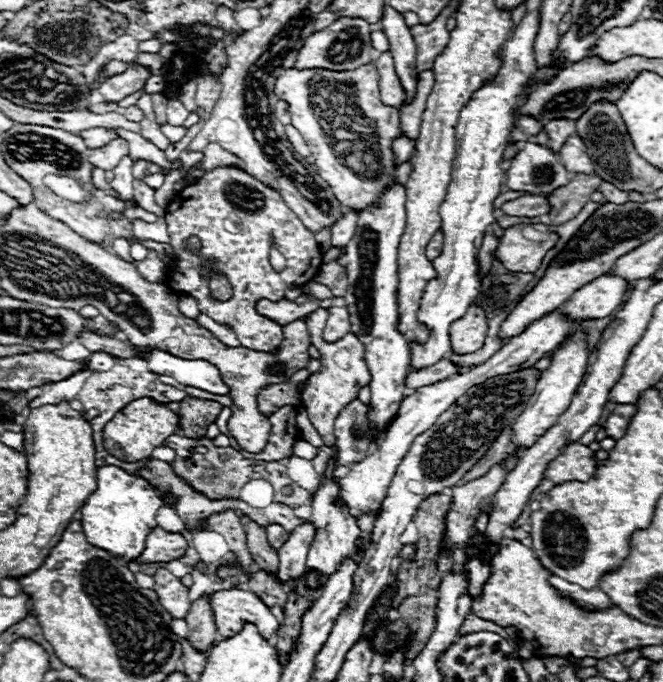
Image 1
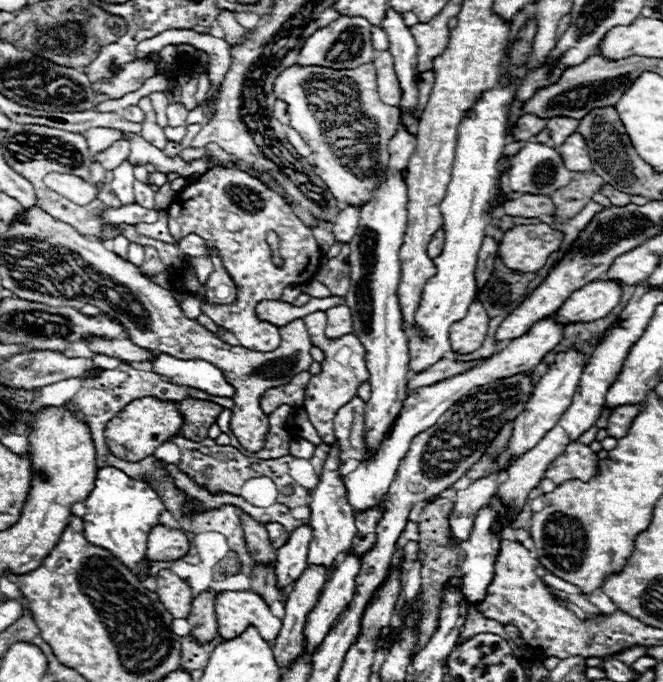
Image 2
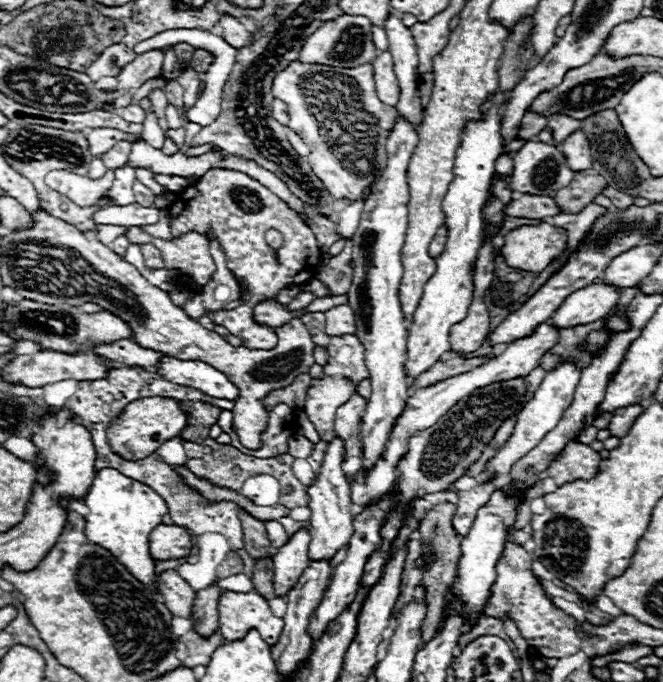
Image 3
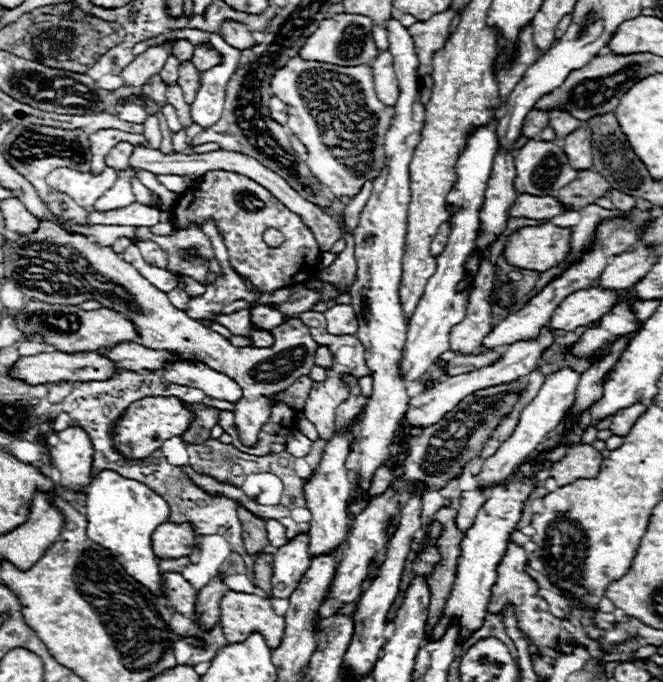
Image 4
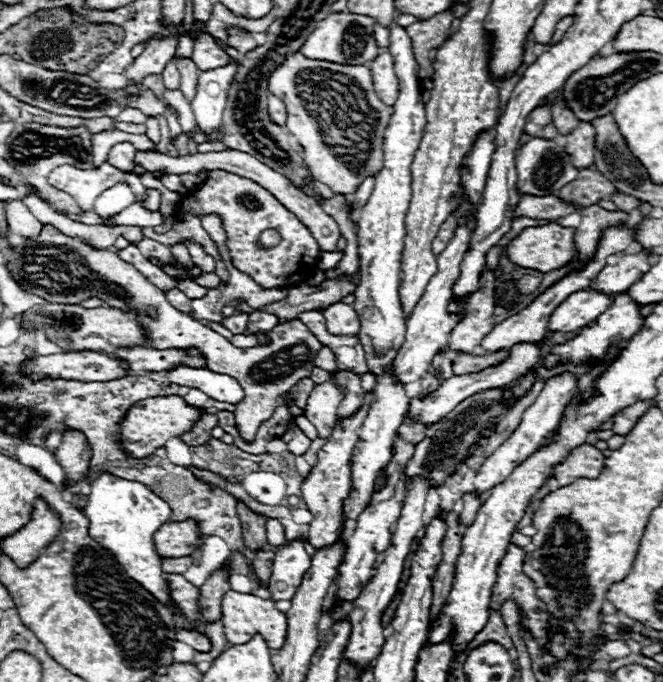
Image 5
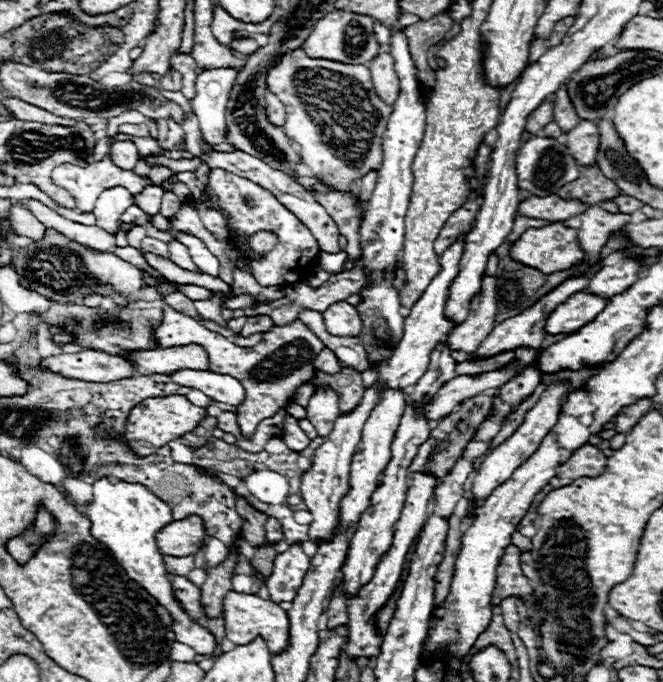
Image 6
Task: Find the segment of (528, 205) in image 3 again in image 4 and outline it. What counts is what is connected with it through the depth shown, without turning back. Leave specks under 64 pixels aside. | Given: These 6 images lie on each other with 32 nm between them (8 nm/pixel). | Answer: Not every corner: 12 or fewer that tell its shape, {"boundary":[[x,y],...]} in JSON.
{"boundary":[[520,194],[516,218],[552,220],[570,212],[554,196]]}

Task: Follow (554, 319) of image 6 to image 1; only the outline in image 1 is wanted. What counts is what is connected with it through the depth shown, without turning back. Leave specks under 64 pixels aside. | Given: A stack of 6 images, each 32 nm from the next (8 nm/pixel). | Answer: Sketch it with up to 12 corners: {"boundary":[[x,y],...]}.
{"boundary":[[600,276],[560,306],[574,320],[610,316],[628,284]]}

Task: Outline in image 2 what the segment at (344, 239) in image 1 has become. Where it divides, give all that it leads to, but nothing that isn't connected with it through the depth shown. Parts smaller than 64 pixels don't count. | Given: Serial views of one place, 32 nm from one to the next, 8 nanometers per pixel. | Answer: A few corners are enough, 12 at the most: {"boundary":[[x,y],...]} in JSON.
{"boundary":[[346,206],[334,220],[334,236],[350,242],[362,206]]}

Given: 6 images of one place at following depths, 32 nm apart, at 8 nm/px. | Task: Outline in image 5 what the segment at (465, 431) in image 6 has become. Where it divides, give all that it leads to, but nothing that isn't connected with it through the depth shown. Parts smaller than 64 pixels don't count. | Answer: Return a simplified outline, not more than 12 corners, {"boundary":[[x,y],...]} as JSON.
{"boundary":[[502,388],[460,402],[426,430],[406,466],[440,486],[482,428],[502,414]]}

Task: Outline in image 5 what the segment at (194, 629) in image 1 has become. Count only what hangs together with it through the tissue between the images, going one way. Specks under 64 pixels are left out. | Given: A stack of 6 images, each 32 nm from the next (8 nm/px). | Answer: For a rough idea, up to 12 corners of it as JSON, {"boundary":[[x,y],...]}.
{"boundary":[[228,568],[210,574],[200,588],[200,610],[208,622],[222,614],[230,590]]}

